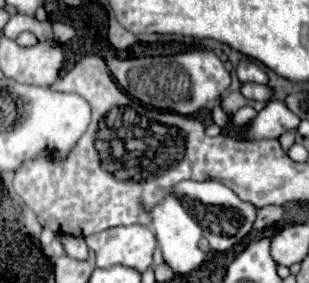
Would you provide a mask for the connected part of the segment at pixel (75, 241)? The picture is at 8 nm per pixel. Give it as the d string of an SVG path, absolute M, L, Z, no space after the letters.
M62 236L62 244L64 250L70 258L76 260L88 260L88 246L84 242L84 238L74 238L74 236Z

